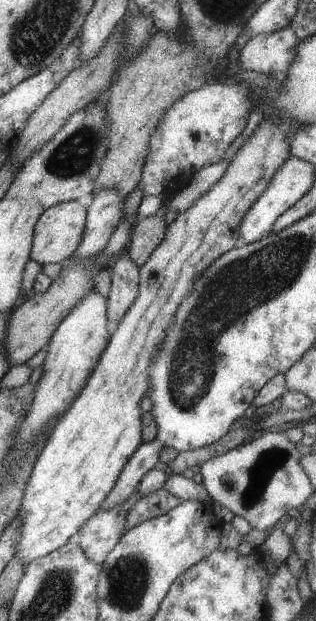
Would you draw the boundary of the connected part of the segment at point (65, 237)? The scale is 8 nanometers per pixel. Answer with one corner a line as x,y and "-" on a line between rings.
81,200
61,202
48,207
36,221
31,258
42,267
51,262
63,263
72,257
83,237
87,221
87,204

